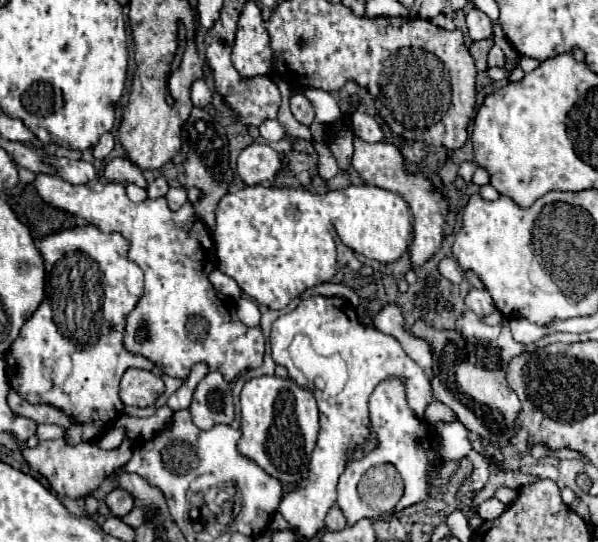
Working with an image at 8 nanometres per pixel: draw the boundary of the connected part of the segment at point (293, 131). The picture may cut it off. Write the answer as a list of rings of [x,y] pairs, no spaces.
[[[279,82],[279,90],[281,90],[283,100],[281,100],[281,106],[279,106],[279,116],[277,116],[277,120],[281,122],[281,126],[285,128],[285,132],[287,132],[287,136],[289,136],[289,138],[299,138],[299,140],[307,140],[307,142],[311,142],[311,140],[313,140],[313,136],[311,136],[309,126],[305,126],[305,124],[297,122],[297,120],[293,118],[291,110],[289,110],[289,96],[291,96],[291,88],[289,88],[285,82]]]

